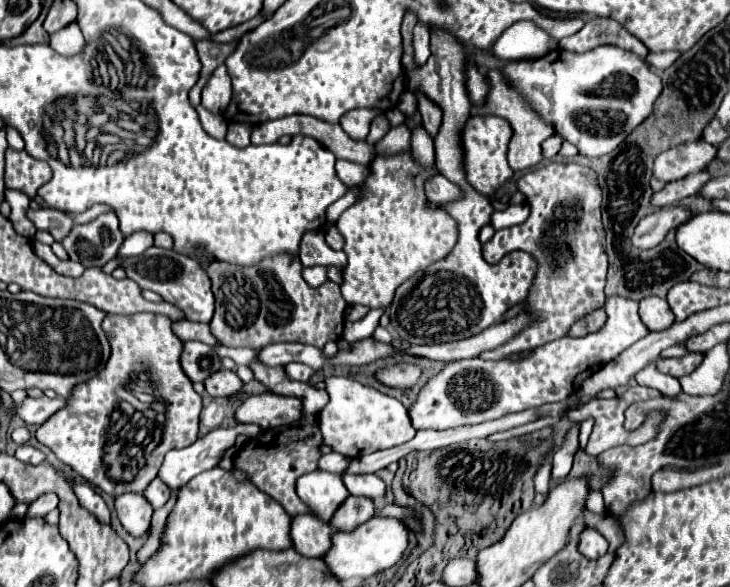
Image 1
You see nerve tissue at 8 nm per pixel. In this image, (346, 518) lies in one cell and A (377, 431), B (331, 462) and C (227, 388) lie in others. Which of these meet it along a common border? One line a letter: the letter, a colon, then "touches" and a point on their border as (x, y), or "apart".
A: apart
B: apart
C: apart

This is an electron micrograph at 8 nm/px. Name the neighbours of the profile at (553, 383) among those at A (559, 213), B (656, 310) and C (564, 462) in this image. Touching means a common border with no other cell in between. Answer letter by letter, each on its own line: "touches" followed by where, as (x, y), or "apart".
A: touches (547, 342)
B: touches (642, 319)
C: apart

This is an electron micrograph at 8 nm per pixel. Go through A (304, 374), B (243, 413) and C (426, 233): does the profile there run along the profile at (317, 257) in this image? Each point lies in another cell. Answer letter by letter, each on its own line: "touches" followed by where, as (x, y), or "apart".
A: apart
B: apart
C: touches (346, 258)

